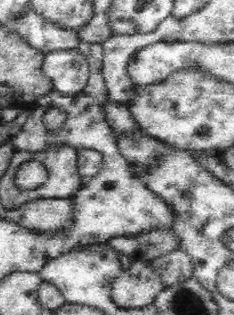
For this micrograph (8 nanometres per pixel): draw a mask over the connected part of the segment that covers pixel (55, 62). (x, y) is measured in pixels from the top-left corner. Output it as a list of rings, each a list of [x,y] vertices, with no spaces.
[[[75,49],[48,51],[40,61],[40,74],[50,81],[50,90],[65,96],[84,92],[88,66]]]

